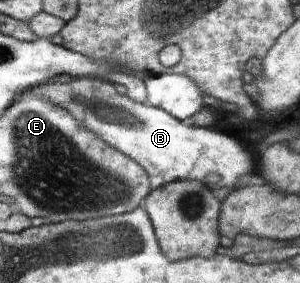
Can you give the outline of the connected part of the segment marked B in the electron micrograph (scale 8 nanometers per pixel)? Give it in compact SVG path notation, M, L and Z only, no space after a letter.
M73 77L73 79L69 79L69 81L57 81L57 83L47 83L47 85L43 85L43 87L41 87L41 89L39 89L39 87L37 87L37 89L35 89L35 91L33 91L33 93L35 93L35 95L41 95L41 97L47 97L47 99L51 99L51 101L53 101L53 103L59 103L59 105L61 105L61 107L65 107L65 109L67 109L67 111L69 111L69 113L71 113L71 115L75 115L75 117L77 117L77 119L79 119L79 121L81 121L81 123L83 123L83 125L85 125L85 127L89 128L89 131L93 131L93 135L99 135L101 137L101 139L103 139L105 141L105 143L111 144L112 147L119 149L119 151L123 152L124 155L127 155L130 159L136 160L137 163L139 163L141 165L141 167L143 167L145 169L145 172L148 173L149 179L153 179L153 189L159 189L159 188L161 188L161 187L163 187L171 182L184 181L184 180L196 180L196 181L199 181L200 183L203 183L204 185L207 185L207 187L213 187L213 190L218 190L219 192L225 193L225 192L228 192L228 191L231 191L231 190L234 190L235 188L237 188L237 185L239 185L239 183L241 183L241 177L245 177L245 175L251 175L251 173L254 173L254 174L259 173L259 159L258 159L258 171L255 172L255 157L253 157L253 161L251 161L251 151L249 151L249 149L245 149L245 147L243 147L243 145L241 145L241 143L239 143L239 141L235 141L235 139L231 139L231 137L229 137L229 135L225 135L225 133L219 133L219 131L215 131L215 129L201 128L201 127L197 127L197 126L193 125L190 122L179 121L176 119L175 116L171 116L171 115L169 115L168 112L162 111L160 108L155 108L151 104L138 103L137 101L135 101L133 99L129 99L129 97L126 95L119 95L119 93L117 93L115 90L115 87L113 85L112 80L106 80L106 79L100 79L100 78L75 78L75 77Z

